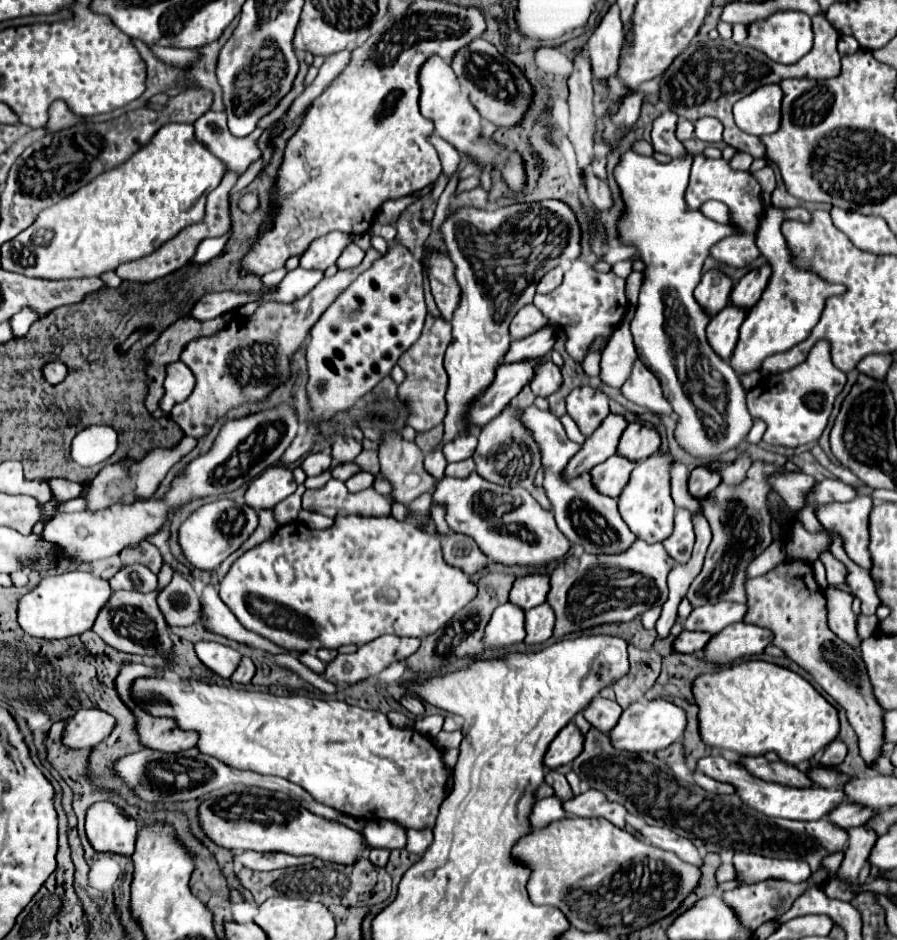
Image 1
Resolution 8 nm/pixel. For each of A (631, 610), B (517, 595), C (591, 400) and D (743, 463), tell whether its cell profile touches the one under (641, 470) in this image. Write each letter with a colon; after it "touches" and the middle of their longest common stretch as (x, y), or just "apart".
A: touches (649, 543)
B: apart
C: apart
D: apart

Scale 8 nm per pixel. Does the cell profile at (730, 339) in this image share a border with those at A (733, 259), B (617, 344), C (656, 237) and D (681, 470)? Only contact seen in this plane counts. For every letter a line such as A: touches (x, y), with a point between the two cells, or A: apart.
A: apart
B: apart
C: touches (710, 344)
D: apart

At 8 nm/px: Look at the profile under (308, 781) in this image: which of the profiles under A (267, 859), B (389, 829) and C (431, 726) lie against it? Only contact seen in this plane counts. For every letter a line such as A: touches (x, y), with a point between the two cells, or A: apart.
A: apart
B: touches (389, 820)
C: touches (423, 733)

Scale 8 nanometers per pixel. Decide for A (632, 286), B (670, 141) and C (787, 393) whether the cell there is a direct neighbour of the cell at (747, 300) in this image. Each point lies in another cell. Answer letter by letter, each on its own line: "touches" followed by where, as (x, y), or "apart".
A: apart
B: apart
C: apart

